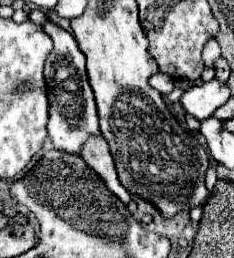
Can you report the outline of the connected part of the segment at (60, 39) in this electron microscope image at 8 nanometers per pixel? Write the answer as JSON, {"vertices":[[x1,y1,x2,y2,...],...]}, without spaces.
{"vertices":[[46,22,44,30,54,40,54,50,48,56,46,66,44,66,44,78,46,78,46,86,48,86,48,100,50,100,48,136,54,144,54,148,68,152,68,154,80,154,80,146,84,142,88,142,88,138,100,136,94,92,92,92,92,88,88,84,88,76,86,76,86,58,70,32,62,30,60,26,56,26,52,22]]}

